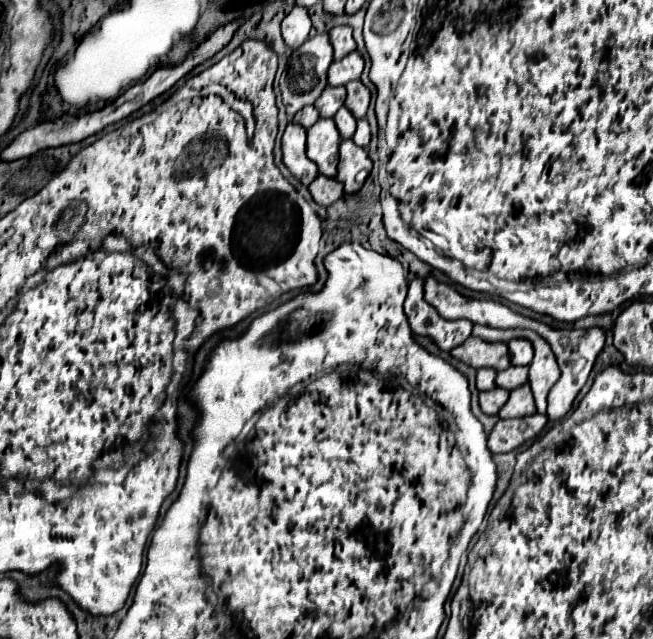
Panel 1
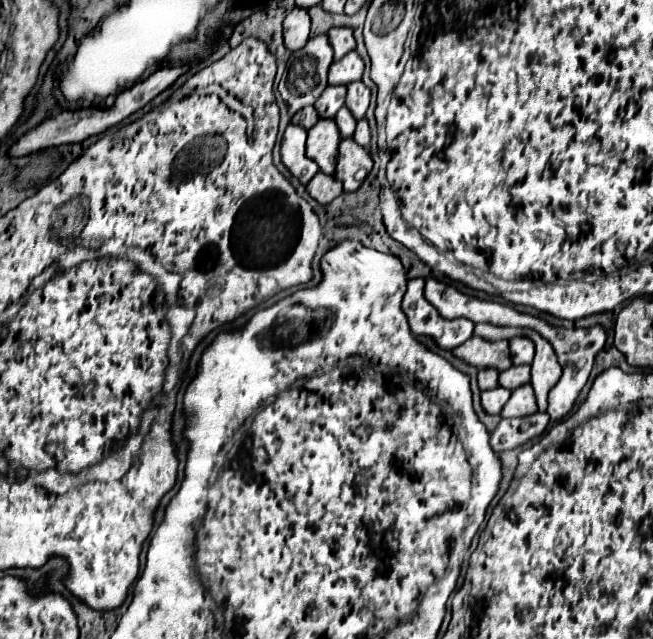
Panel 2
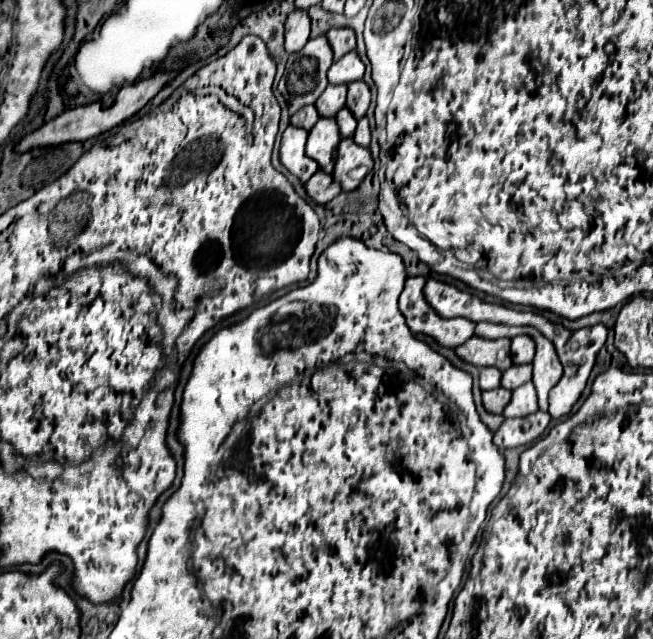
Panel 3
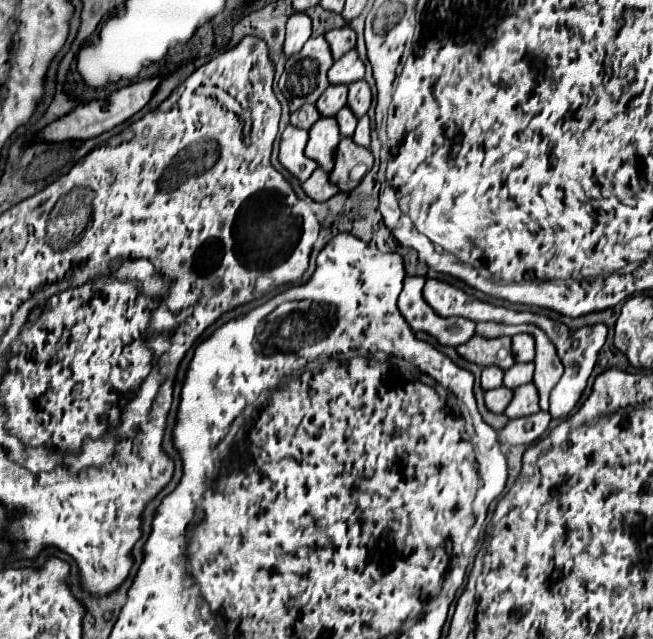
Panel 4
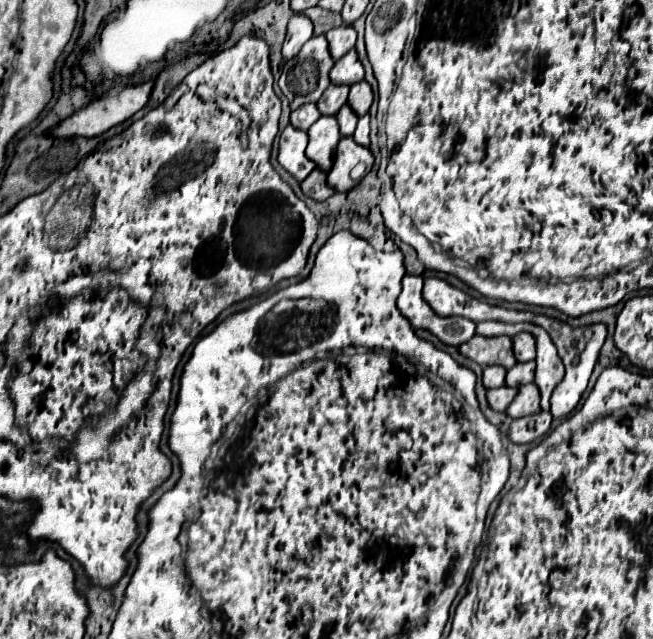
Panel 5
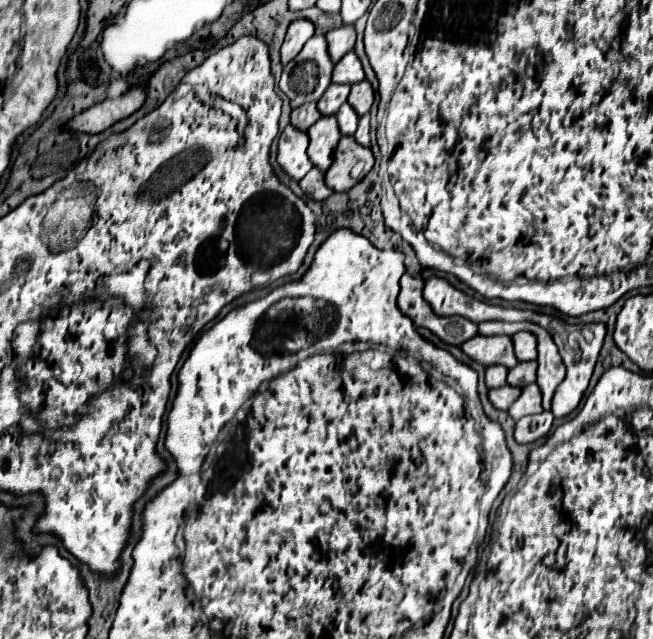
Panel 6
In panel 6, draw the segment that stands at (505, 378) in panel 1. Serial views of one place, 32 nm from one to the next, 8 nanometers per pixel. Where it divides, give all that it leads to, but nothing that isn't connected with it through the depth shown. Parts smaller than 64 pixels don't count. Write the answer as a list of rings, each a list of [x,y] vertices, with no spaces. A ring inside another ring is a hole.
[[[518,362],[510,372],[508,372],[508,384],[510,386],[526,386],[532,384],[536,380],[536,370],[538,370],[538,362]]]

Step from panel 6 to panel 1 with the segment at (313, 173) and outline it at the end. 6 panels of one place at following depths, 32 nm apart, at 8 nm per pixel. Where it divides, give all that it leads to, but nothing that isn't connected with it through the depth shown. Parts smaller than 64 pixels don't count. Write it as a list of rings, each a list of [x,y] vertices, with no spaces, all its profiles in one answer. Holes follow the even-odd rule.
[[[318,174],[314,178],[314,182],[308,186],[308,190],[310,190],[312,198],[322,206],[330,206],[344,194],[344,186],[338,180],[328,178],[324,174]]]

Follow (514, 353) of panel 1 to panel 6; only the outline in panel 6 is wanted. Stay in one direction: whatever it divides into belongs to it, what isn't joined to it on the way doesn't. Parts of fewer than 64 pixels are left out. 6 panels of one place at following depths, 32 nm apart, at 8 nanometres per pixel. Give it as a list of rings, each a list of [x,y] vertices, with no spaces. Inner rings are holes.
[[[518,332],[512,336],[512,342],[514,342],[514,352],[516,352],[516,358],[520,362],[524,360],[536,360],[538,358],[538,342],[536,342],[536,336],[532,332]]]

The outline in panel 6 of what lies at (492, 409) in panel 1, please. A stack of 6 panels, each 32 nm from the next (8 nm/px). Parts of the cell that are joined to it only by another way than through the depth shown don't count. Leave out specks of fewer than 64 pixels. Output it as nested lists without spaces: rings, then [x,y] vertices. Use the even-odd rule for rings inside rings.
[[[502,386],[502,388],[496,388],[496,390],[490,390],[488,392],[488,396],[490,396],[490,402],[498,408],[498,410],[508,410],[512,404],[514,404],[514,400],[516,400],[516,396],[520,396],[520,388],[516,388],[516,386]]]

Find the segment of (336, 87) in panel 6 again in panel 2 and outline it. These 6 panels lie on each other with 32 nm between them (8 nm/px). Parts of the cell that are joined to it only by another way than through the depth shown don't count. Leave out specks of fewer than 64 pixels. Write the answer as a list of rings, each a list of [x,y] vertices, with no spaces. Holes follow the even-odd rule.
[[[328,86],[322,92],[320,100],[316,100],[314,108],[322,118],[334,118],[336,112],[344,106],[344,98],[346,98],[346,86]]]

